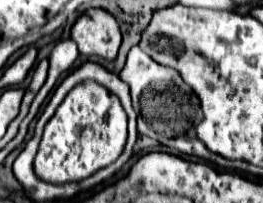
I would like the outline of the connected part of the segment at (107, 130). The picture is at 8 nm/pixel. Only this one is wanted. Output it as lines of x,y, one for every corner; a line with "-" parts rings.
84,81
66,95
54,117
46,123
34,159
34,173
38,179
54,185
78,183
114,163
122,155
126,135
126,113
118,97
98,83

